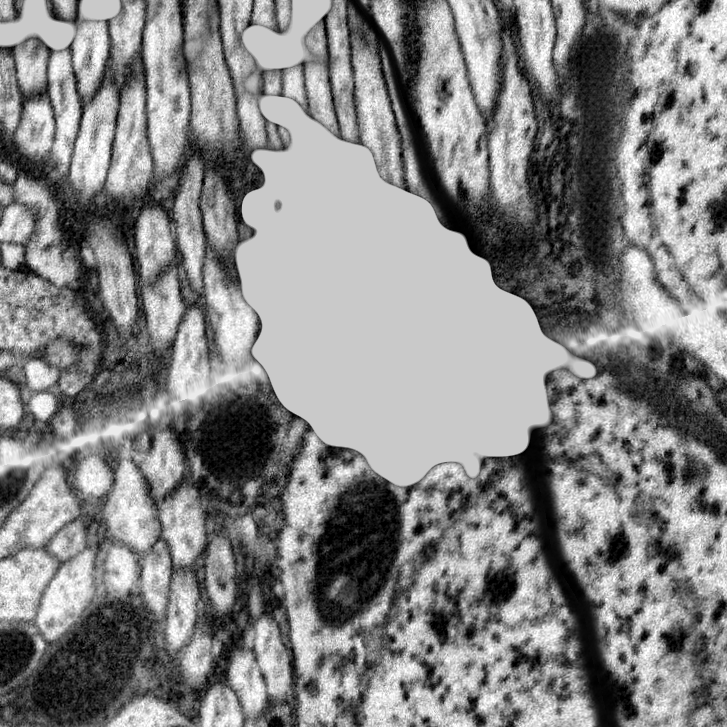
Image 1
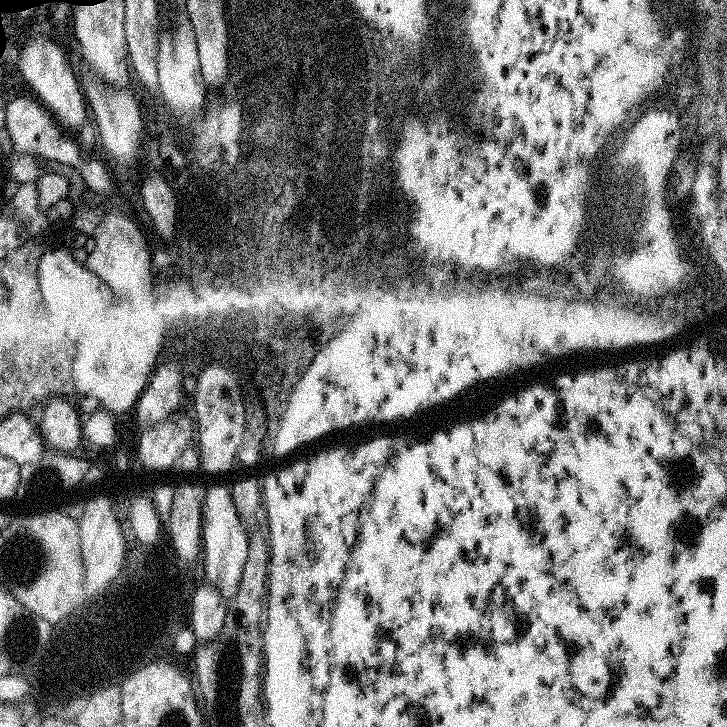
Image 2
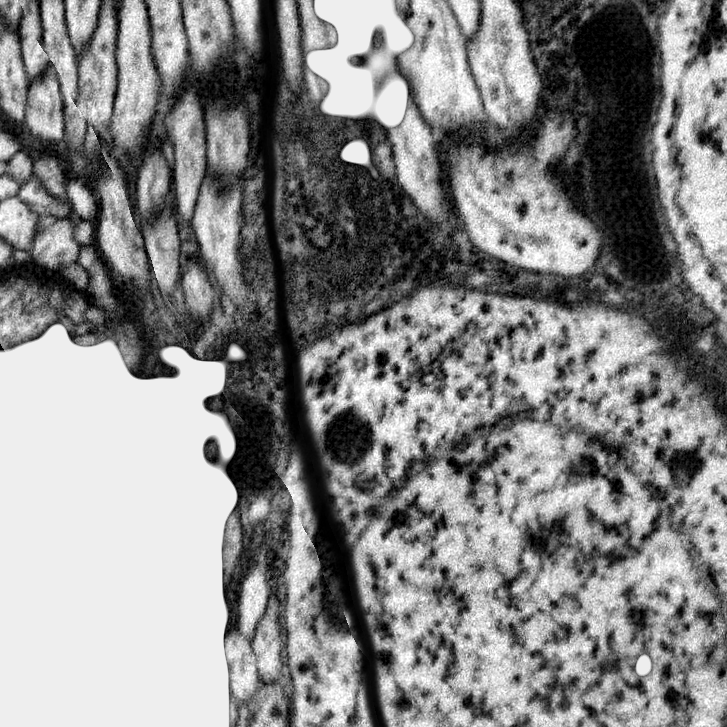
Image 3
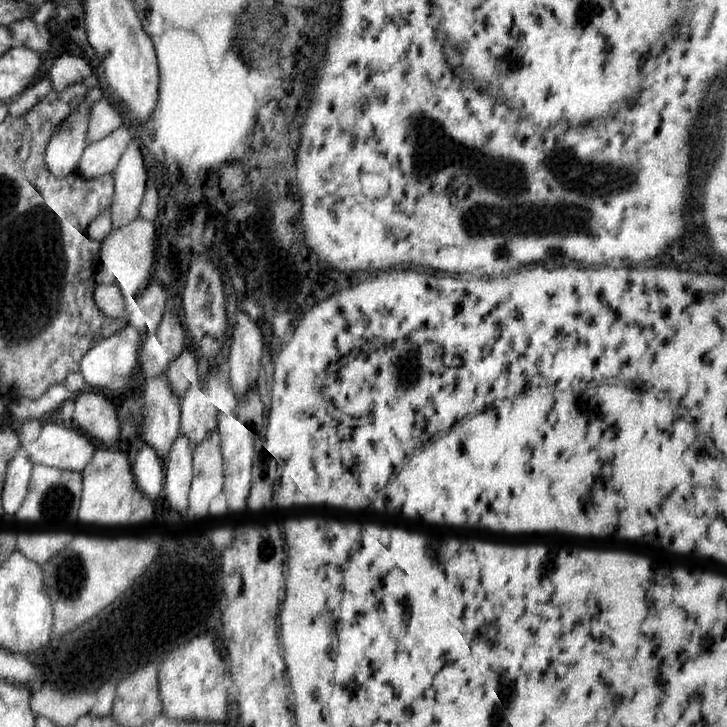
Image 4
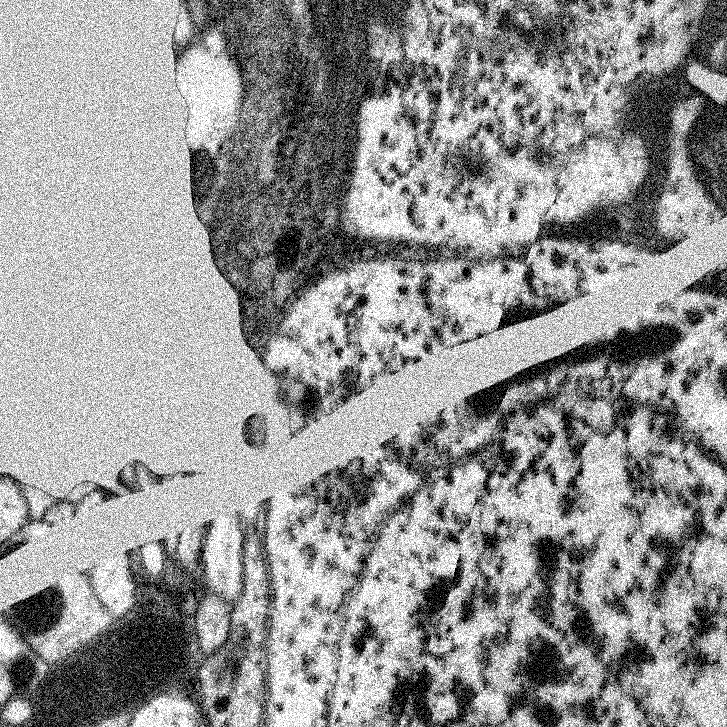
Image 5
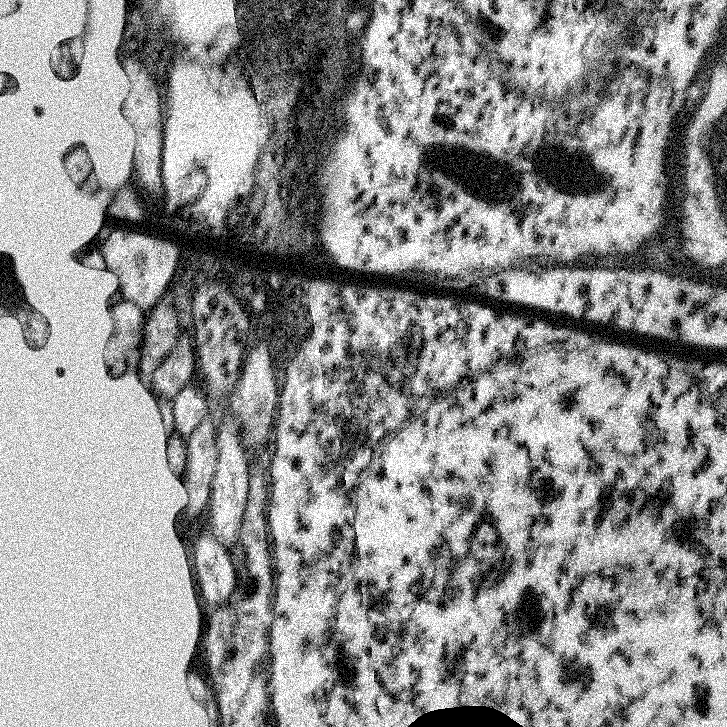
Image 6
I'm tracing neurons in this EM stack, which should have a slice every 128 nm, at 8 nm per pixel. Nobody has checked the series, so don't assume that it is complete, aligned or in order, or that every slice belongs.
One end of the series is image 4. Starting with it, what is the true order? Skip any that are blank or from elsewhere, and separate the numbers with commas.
4, 6, 5, 2, 3, 1

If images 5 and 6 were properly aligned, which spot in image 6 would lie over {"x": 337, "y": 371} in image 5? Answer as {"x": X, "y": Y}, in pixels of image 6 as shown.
{"x": 353, "y": 346}

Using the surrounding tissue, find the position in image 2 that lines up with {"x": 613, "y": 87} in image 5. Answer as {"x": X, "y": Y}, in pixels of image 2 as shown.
{"x": 609, "y": 123}

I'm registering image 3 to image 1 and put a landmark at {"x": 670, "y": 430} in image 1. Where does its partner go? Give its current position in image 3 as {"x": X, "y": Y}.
{"x": 663, "y": 418}

